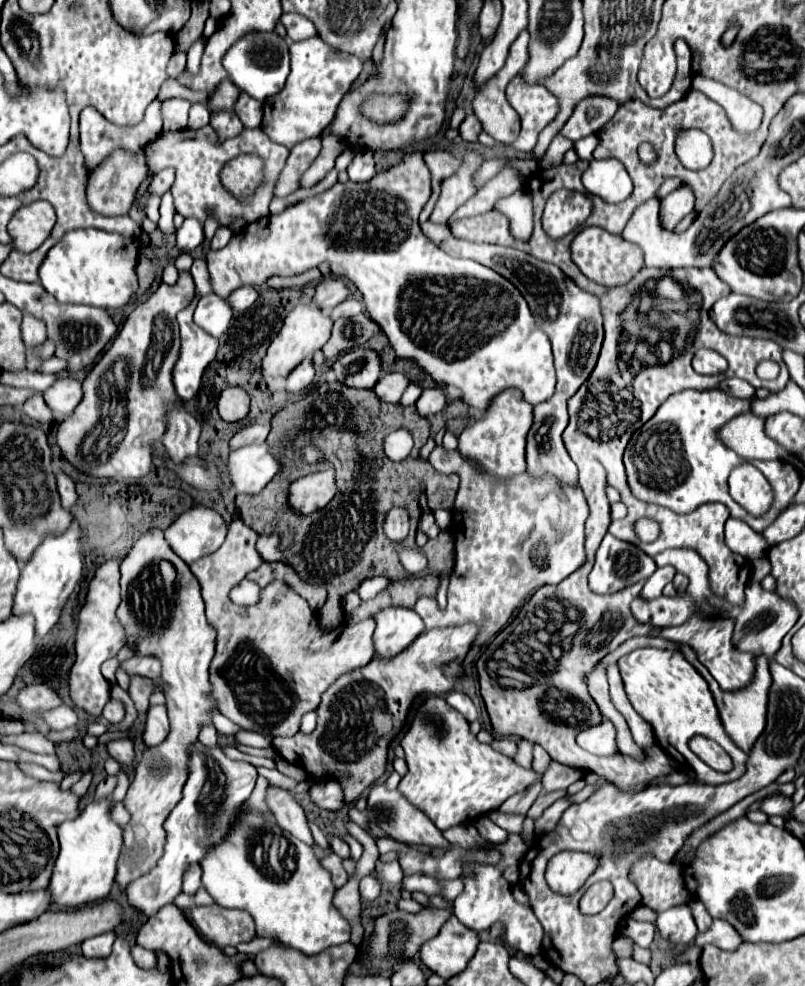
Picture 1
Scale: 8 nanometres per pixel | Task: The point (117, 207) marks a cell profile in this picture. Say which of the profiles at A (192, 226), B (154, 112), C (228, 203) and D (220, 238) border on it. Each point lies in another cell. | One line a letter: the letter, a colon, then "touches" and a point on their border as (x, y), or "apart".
A: apart
B: touches (113, 150)
C: touches (145, 162)
D: apart

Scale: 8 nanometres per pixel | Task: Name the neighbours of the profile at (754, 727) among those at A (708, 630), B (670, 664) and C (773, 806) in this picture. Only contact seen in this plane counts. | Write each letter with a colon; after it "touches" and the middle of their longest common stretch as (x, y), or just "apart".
A: touches (724, 687)
B: touches (714, 703)
C: apart

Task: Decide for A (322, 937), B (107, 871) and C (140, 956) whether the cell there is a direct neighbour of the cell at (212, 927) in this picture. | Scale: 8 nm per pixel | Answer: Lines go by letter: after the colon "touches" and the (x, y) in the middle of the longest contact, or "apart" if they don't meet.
A: touches (240, 909)
B: apart
C: apart

